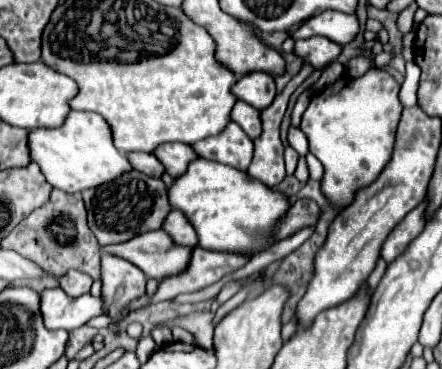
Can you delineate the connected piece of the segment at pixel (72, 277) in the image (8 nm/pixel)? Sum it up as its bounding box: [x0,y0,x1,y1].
[59,270,93,298]

